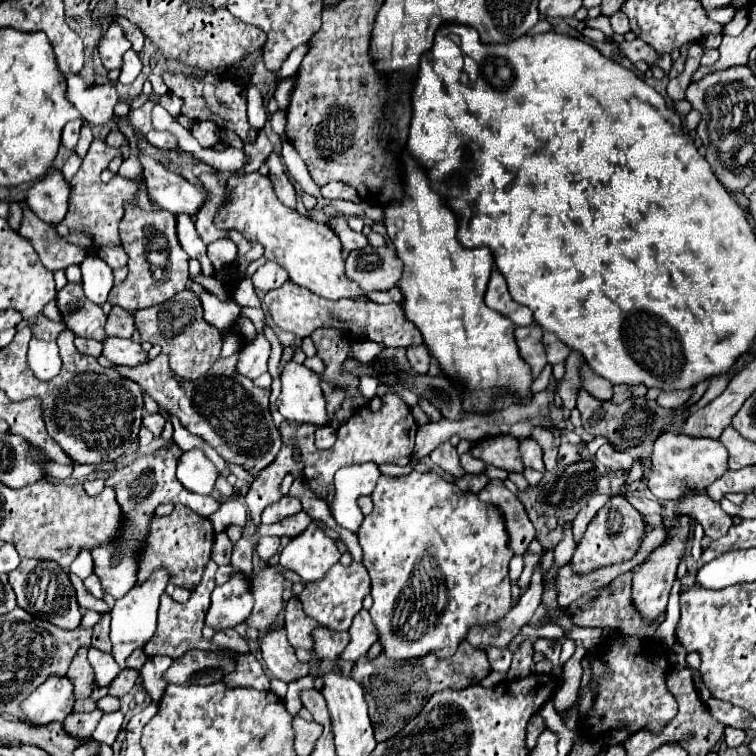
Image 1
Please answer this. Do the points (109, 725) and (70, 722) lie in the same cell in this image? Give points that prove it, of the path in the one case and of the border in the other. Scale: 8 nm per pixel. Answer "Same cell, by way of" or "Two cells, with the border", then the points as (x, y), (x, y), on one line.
Two cells, with the border (91, 739), (93, 731), (95, 731), (95, 729), (97, 728), (97, 725), (99, 724), (99, 721), (101, 720), (101, 717), (103, 717), (104, 714)

